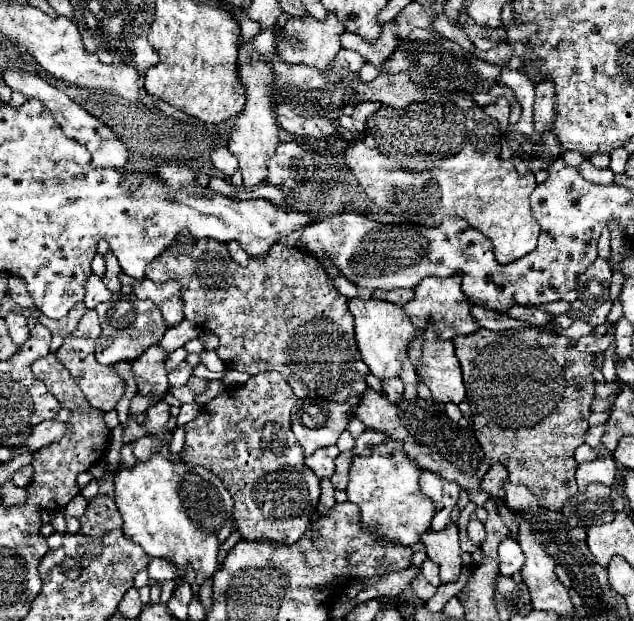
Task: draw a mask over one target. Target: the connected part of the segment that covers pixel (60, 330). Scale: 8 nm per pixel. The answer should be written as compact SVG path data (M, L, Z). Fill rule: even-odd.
M80 302L72 308L72 312L68 316L64 316L60 320L50 320L44 314L40 314L40 322L52 332L52 352L56 352L62 346L62 342L76 330L84 312L86 312L86 306L84 306L84 302Z

